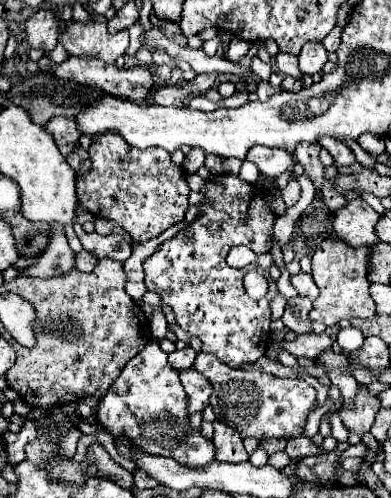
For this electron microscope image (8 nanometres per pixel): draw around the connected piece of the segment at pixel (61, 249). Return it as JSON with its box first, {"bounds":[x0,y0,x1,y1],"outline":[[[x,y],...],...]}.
{"bounds":[18,223,76,279],"outline":[[[52,223],[52,239],[46,247],[46,251],[36,259],[34,265],[20,269],[18,275],[26,277],[38,277],[38,279],[52,279],[54,275],[64,275],[66,271],[74,269],[76,253],[70,249],[64,227],[60,223]]]}

